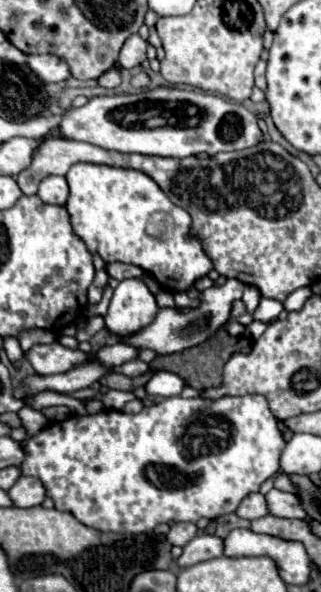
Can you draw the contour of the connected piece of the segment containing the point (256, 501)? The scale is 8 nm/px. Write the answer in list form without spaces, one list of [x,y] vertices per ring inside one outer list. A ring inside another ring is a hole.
[[[256,492],[256,494],[248,494],[248,498],[244,498],[240,502],[236,514],[246,520],[256,520],[256,518],[268,516],[270,512],[268,512],[268,504],[266,504],[264,496],[260,492]]]

